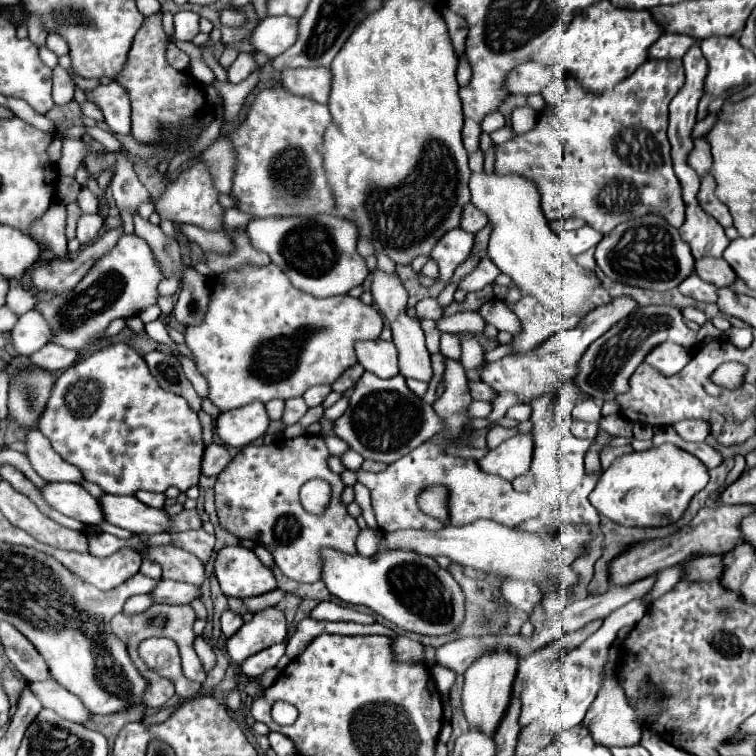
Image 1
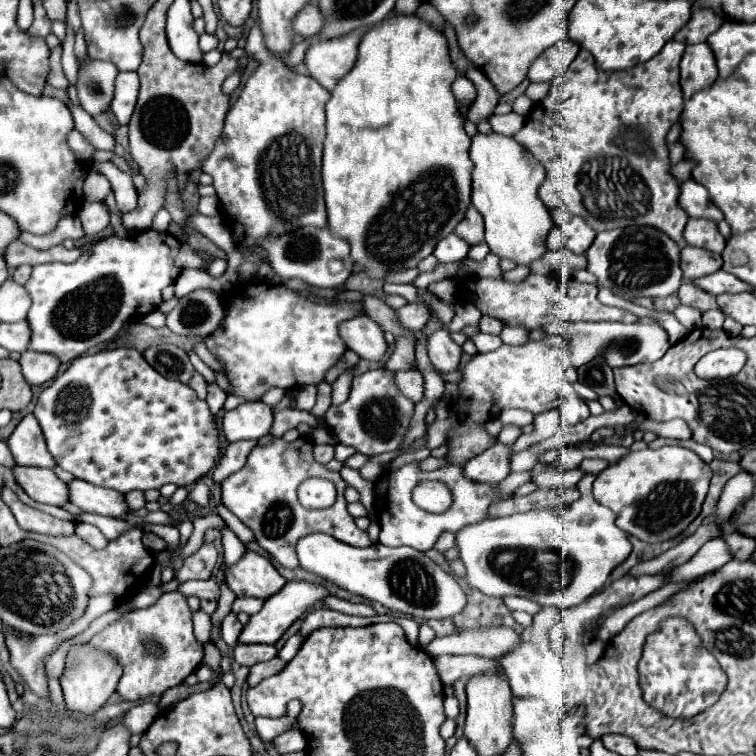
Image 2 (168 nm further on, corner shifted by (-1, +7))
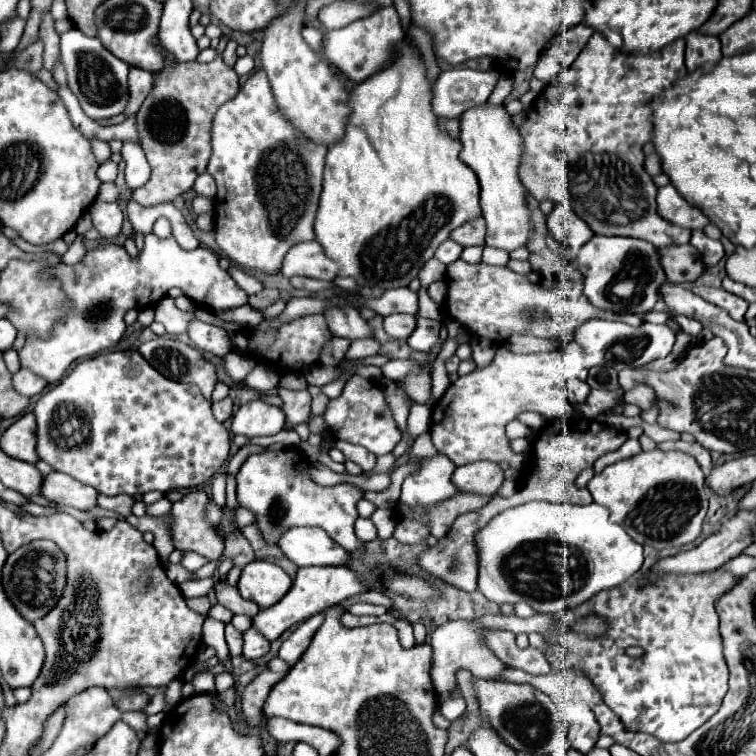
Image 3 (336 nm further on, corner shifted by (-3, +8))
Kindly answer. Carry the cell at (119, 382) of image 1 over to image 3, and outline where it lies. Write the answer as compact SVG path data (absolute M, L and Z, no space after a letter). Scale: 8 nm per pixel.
M126 350L126 352L104 352L98 354L94 358L82 360L74 366L74 370L54 388L46 390L40 400L34 406L34 416L36 416L36 454L40 460L44 460L46 464L50 464L56 472L64 472L70 474L72 478L80 480L86 486L96 488L98 492L106 494L106 496L118 496L118 494L144 494L150 490L158 490L162 494L170 492L170 490L182 490L182 488L198 488L202 486L206 480L210 480L216 472L220 472L228 460L228 452L230 452L230 434L224 428L224 424L220 424L214 414L212 414L212 404L202 398L200 390L194 384L180 384L174 380L164 378L162 374L158 374L142 356L140 352L134 350Z

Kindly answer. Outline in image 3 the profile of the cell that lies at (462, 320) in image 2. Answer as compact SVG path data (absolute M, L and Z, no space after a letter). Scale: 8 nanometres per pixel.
M448 338L442 352L438 354L437 359L434 361L431 378L432 378L432 391L431 397L434 403L438 402L444 395L444 392L450 386L449 375L445 368L445 362L456 352L456 344Z

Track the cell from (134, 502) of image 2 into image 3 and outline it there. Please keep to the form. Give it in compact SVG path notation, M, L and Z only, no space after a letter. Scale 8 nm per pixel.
M98 494L98 500L96 502L98 502L100 508L110 510L110 512L116 512L122 518L126 518L126 516L130 516L134 498L132 496L126 496L126 494L120 494L120 496L104 496L104 494Z

